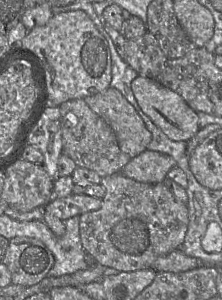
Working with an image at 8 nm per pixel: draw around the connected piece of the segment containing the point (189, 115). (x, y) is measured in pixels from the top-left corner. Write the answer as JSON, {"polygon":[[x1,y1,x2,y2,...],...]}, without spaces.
{"polygon":[[141,75,132,80,131,89,143,113,171,140,187,142,199,131,197,112,176,92]]}

